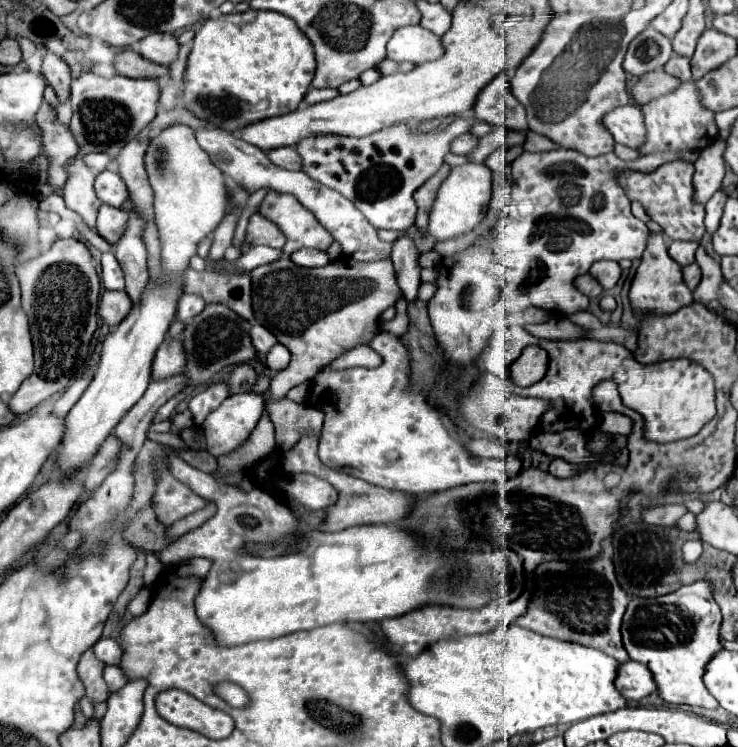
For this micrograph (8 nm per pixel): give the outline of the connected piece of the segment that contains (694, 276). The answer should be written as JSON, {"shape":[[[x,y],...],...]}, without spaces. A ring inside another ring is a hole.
{"shape":[[[696,262],[684,268],[684,282],[686,282],[686,286],[690,290],[696,290],[696,286],[700,284],[700,280],[702,280],[702,270],[700,270],[700,266]]]}

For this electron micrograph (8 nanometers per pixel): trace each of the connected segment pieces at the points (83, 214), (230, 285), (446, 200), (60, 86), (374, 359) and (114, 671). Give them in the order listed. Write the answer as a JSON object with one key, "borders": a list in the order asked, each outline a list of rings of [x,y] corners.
{"borders":[[[[76,160],[68,168],[68,180],[64,186],[66,206],[76,212],[92,230],[96,230],[98,208],[102,204],[94,194],[94,178],[94,172],[82,160]]],[[[186,270],[184,292],[200,294],[206,304],[226,304],[238,316],[248,322],[254,320],[252,314],[252,294],[250,294],[250,276],[218,276],[214,272],[196,272]]],[[[472,162],[452,168],[450,176],[438,190],[436,202],[430,212],[428,232],[434,236],[436,242],[446,242],[458,236],[472,232],[486,216],[486,204],[492,200],[492,170],[484,166],[476,166]]],[[[48,52],[42,62],[42,74],[44,74],[46,82],[54,88],[58,102],[66,104],[70,100],[70,84],[72,84],[68,64],[62,58],[58,58],[56,54]]],[[[358,344],[358,348],[352,348],[350,352],[344,352],[342,356],[338,356],[338,360],[330,364],[330,368],[336,368],[336,370],[352,368],[352,366],[374,368],[378,364],[382,364],[382,356],[376,350],[372,350],[368,344]]],[[[106,666],[104,668],[104,680],[108,684],[108,692],[114,694],[114,692],[118,692],[128,682],[128,676],[122,674],[120,666]]]]}

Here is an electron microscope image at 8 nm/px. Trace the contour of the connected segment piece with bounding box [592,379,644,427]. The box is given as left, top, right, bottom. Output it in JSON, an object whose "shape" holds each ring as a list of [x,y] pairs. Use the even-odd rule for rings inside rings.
{"shape":[[[604,380],[594,388],[592,392],[592,402],[596,409],[601,412],[614,411],[632,417],[633,427],[643,427],[644,420],[637,412],[625,407],[622,404],[618,393],[617,384],[611,380]]]}

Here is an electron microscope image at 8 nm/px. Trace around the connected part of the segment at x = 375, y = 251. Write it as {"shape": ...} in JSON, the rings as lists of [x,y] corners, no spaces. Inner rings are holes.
{"shape":[[[206,128],[202,132],[196,132],[196,138],[198,138],[198,144],[208,152],[210,160],[226,176],[230,176],[238,186],[242,186],[246,192],[252,194],[260,188],[266,188],[266,190],[294,194],[298,198],[298,202],[304,204],[304,208],[308,208],[316,216],[316,220],[332,234],[332,238],[336,242],[340,242],[344,254],[352,256],[354,260],[386,260],[386,258],[390,258],[392,246],[388,242],[378,240],[376,228],[364,218],[364,214],[348,198],[344,198],[336,190],[330,190],[328,186],[318,184],[316,180],[306,176],[302,170],[290,172],[286,168],[278,168],[276,164],[272,164],[268,160],[268,156],[258,146],[244,142],[242,138],[238,138],[236,134],[230,134],[226,130]],[[258,184],[264,184],[264,186],[258,186]]]}

